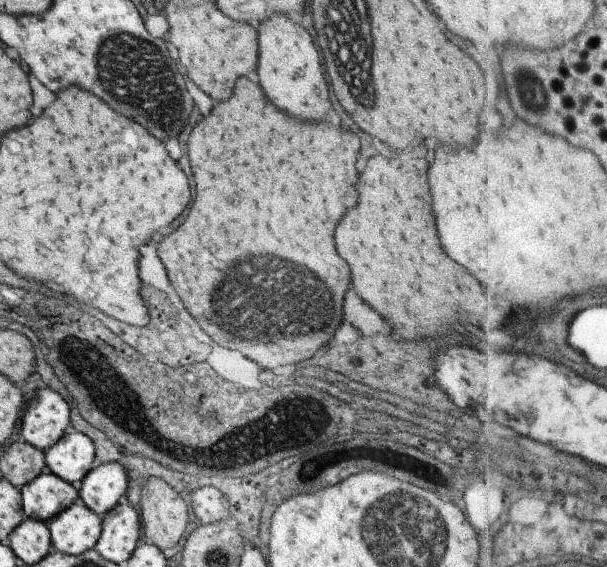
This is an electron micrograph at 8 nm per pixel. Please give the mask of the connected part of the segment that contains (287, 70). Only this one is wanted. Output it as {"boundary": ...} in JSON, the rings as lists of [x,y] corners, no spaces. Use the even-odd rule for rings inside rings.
{"boundary":[[[272,16],[268,22],[260,26],[258,44],[260,44],[258,54],[260,86],[264,94],[270,98],[270,102],[278,110],[304,122],[326,120],[328,110],[332,108],[332,100],[328,92],[328,82],[324,78],[320,54],[308,31],[294,20],[290,22],[286,16]]]}

